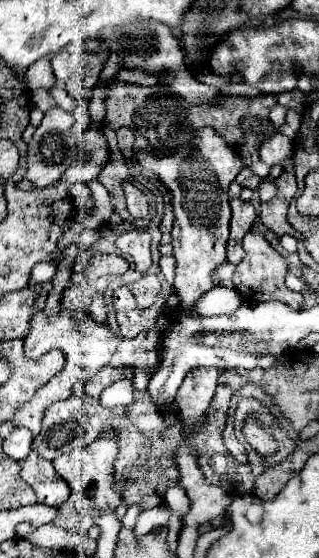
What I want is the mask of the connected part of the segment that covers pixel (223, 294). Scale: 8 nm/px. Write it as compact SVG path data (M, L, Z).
M213 287L203 297L197 299L197 305L189 309L191 313L197 313L201 317L213 317L213 315L229 315L243 303L237 289L227 287Z

